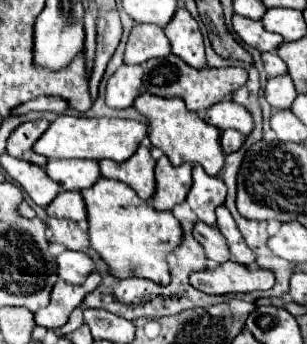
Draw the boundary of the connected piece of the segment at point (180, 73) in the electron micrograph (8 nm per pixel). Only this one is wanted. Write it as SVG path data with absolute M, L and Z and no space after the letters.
M169 54L165 60L149 60L145 64L145 86L147 92L163 98L179 96L185 100L187 108L193 112L207 110L209 106L217 104L225 94L233 94L247 82L247 72L243 68L203 68L195 70L189 64L185 64L179 56Z

